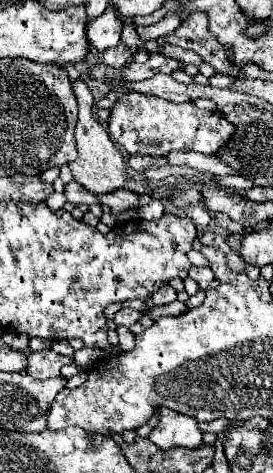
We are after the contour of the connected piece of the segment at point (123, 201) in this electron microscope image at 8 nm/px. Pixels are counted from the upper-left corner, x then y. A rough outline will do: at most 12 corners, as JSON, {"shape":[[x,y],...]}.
{"shape":[[124,188],[98,194],[112,214],[138,206],[138,196]]}

